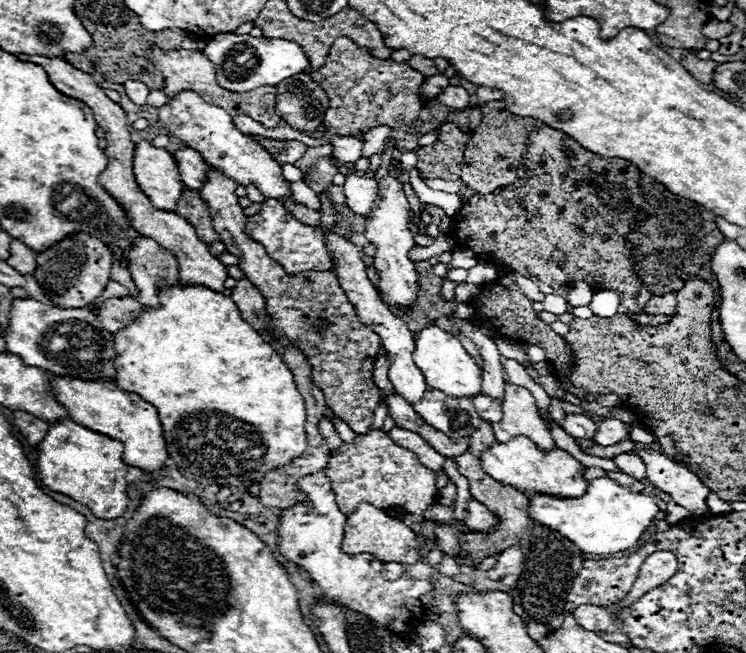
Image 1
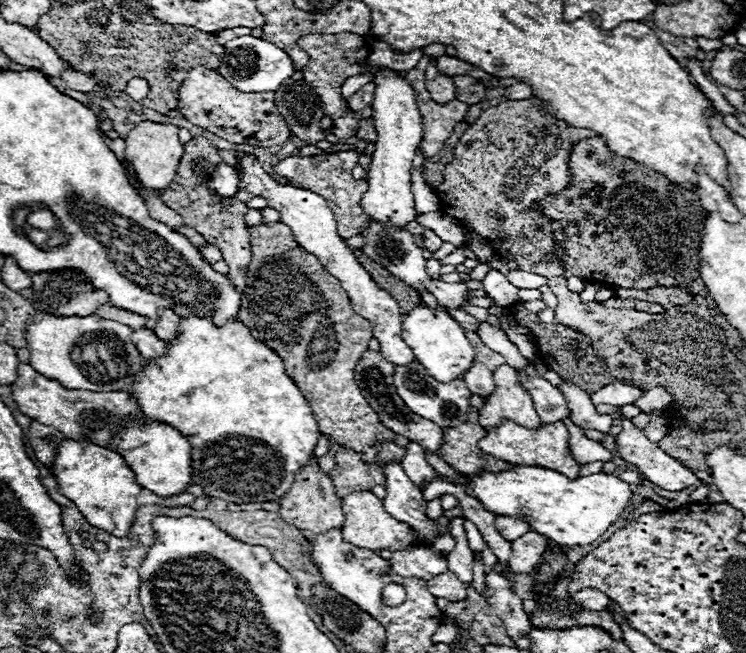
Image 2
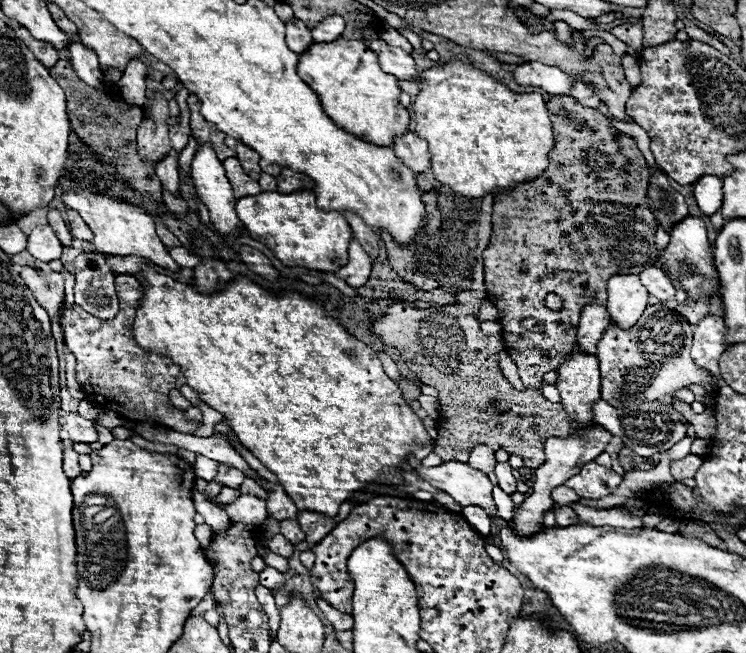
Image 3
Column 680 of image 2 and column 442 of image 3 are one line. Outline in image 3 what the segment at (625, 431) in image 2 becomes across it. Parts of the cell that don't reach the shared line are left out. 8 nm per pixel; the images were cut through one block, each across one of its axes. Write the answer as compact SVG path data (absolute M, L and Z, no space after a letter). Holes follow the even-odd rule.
M410 456L408 464L420 474L422 480L450 494L462 508L480 506L492 518L498 518L496 504L492 500L494 484L488 480L484 472L470 468L466 462L456 462L456 460L444 462L434 468L426 468L414 456Z

